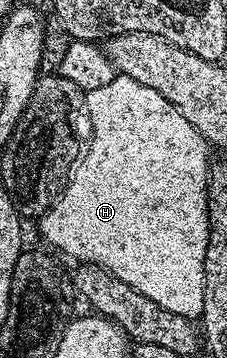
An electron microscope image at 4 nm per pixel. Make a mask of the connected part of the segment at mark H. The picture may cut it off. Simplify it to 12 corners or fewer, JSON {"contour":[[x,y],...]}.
{"contour":[[150,85],[97,137],[42,238],[160,308],[204,308],[208,143]]}

